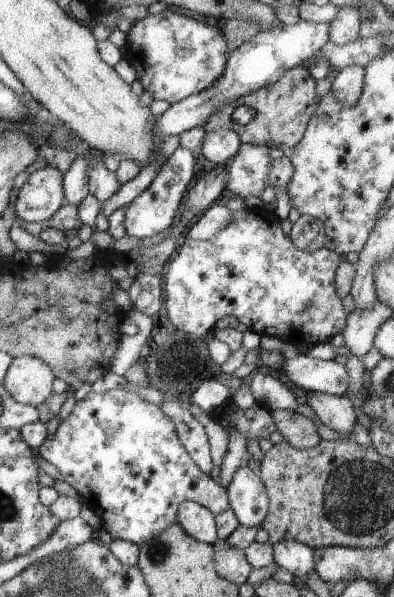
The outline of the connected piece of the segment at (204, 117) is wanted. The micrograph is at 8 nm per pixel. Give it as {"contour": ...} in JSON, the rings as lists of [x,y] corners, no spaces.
{"contour":[[[300,19],[294,25],[281,23],[281,26],[273,30],[255,34],[237,50],[228,54],[223,74],[210,88],[203,90],[200,94],[190,95],[184,100],[177,101],[170,106],[169,110],[165,110],[161,116],[155,118],[157,134],[179,137],[183,132],[197,126],[203,127],[211,114],[215,114],[229,102],[260,90],[263,86],[278,82],[287,70],[304,65],[317,50],[321,50],[330,42],[329,30],[331,30],[330,23],[313,23]]]}

